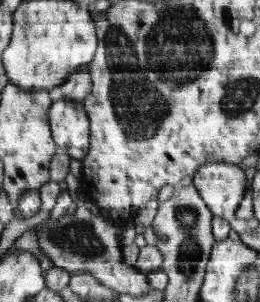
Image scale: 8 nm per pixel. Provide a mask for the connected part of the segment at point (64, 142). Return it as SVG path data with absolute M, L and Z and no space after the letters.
M62 98L52 103L49 119L58 148L74 160L85 160L92 139L91 120L84 102Z

